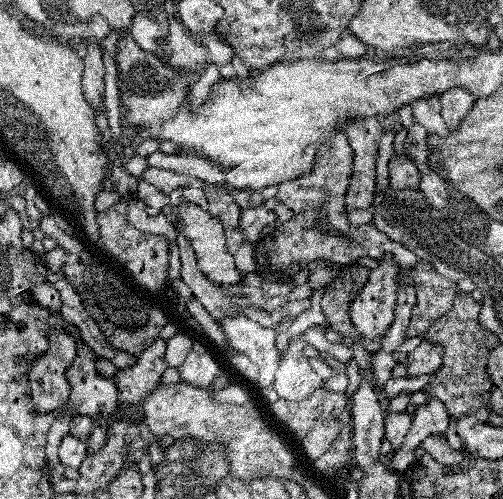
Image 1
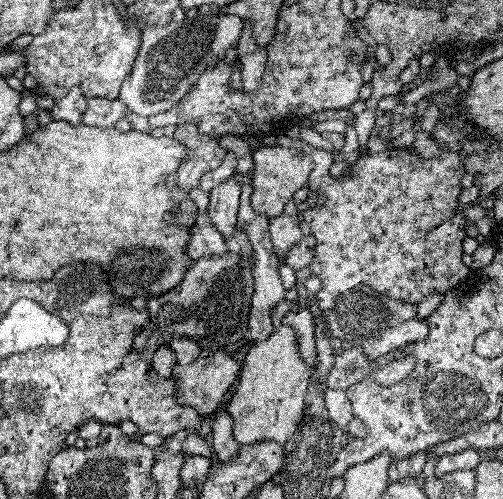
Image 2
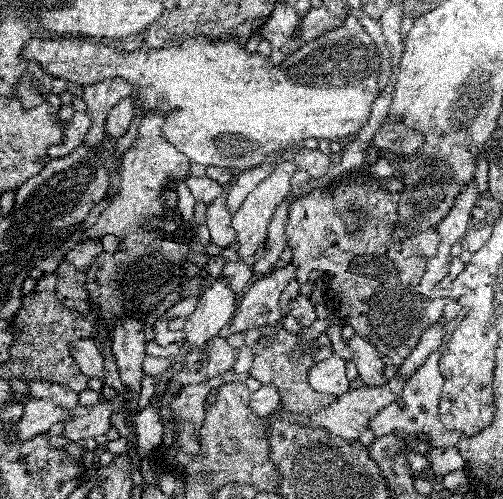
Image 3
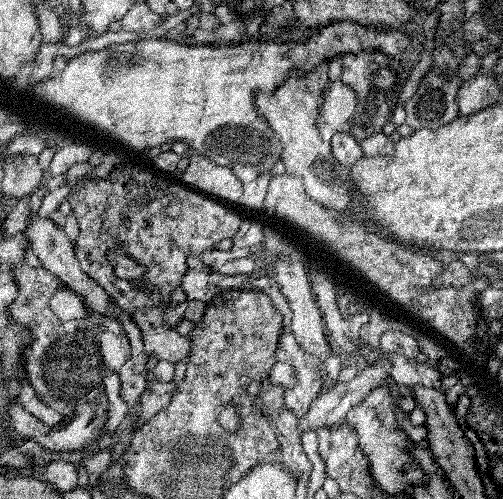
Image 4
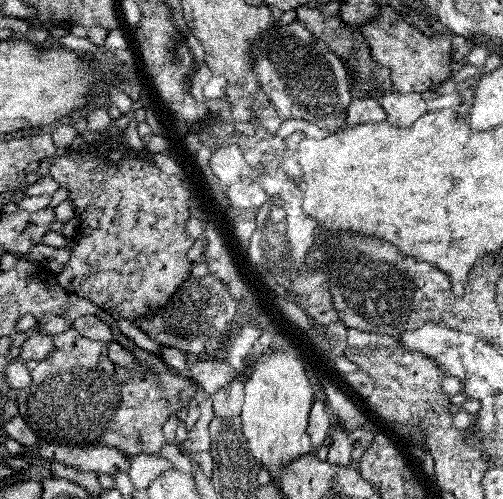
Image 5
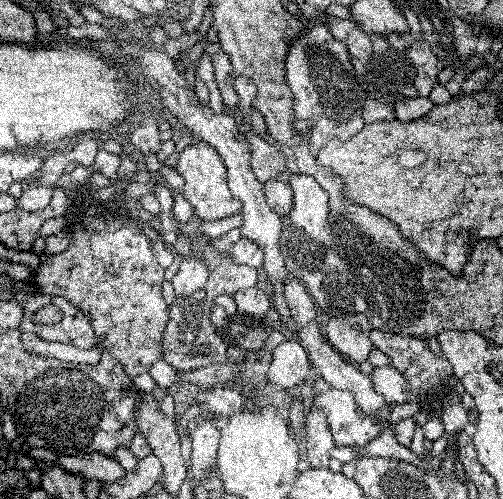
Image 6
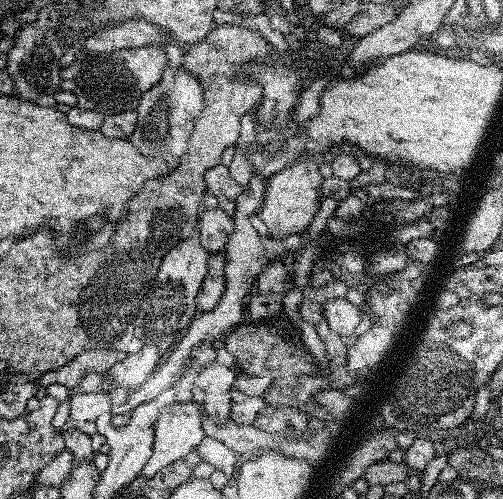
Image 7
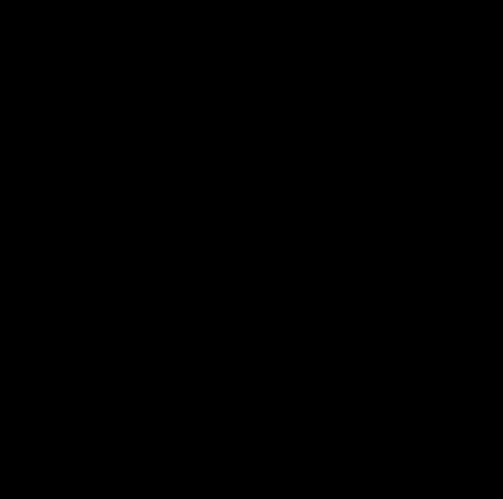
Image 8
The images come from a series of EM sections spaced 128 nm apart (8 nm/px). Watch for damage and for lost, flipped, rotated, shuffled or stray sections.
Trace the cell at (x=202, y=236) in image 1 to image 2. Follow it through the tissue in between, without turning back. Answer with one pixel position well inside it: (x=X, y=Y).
(x=279, y=173)

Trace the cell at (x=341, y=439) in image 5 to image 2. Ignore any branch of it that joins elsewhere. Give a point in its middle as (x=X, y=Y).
(x=195, y=471)

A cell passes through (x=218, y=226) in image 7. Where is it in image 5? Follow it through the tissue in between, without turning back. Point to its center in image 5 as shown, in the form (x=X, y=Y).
(x=247, y=196)

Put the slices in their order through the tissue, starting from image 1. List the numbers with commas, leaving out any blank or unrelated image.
1, 3, 4, 7, 6, 5, 2

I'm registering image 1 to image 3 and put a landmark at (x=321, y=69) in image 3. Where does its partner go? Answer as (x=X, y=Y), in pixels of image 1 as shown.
(x=163, y=78)

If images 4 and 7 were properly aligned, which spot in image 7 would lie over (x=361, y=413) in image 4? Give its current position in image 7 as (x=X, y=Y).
(x=170, y=422)

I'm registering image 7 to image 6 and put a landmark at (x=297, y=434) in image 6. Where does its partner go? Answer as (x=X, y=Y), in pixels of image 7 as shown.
(x=241, y=438)

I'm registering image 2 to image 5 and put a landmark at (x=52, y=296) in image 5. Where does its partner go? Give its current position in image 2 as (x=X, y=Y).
(x=479, y=292)

